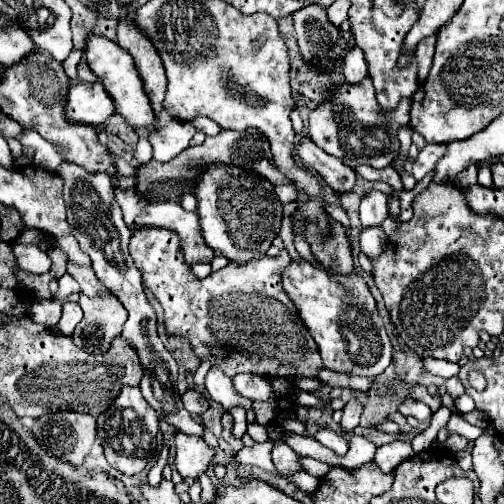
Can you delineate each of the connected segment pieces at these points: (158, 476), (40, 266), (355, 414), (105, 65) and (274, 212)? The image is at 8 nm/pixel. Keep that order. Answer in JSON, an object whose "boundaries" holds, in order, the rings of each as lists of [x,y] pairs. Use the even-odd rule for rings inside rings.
{"boundaries":[[[[162,441],[162,449],[159,453],[158,460],[156,464],[149,471],[147,480],[151,486],[157,487],[159,482],[163,480],[162,471],[165,465],[167,465],[167,458],[169,453],[169,447]]],[[[14,244],[14,254],[18,258],[20,268],[28,274],[44,274],[52,266],[48,254],[34,244]]],[[[350,400],[350,402],[344,406],[344,410],[342,410],[342,422],[340,422],[338,432],[340,432],[342,436],[348,436],[348,434],[358,426],[360,414],[362,414],[360,402],[358,402],[358,400]]],[[[90,34],[88,36],[84,56],[86,56],[86,62],[92,68],[92,72],[100,78],[100,82],[104,84],[108,94],[114,98],[116,112],[122,114],[128,120],[128,124],[134,126],[134,128],[152,128],[156,124],[156,118],[152,114],[150,100],[144,94],[142,80],[140,80],[140,76],[136,72],[132,56],[128,52],[124,52],[116,42],[108,40],[106,36],[100,36],[100,34]]],[[[208,166],[198,180],[196,198],[202,236],[214,252],[236,264],[266,256],[282,226],[282,202],[278,198],[276,204],[274,186],[266,178],[236,166]]]]}

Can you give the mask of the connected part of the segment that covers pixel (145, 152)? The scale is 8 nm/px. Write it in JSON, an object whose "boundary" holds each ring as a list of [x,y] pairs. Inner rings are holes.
{"boundary":[[[140,138],[138,142],[138,148],[136,148],[136,162],[138,164],[144,164],[148,160],[152,160],[152,144],[148,142],[148,138]]]}

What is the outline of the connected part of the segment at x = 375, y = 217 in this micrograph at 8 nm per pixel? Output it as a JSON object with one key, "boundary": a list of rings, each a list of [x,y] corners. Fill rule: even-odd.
{"boundary":[[[372,190],[368,192],[360,202],[360,222],[364,228],[368,226],[382,226],[382,222],[388,218],[388,196]]]}

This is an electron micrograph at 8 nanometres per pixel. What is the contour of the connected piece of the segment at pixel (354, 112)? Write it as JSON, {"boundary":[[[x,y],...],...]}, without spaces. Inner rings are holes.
{"boundary":[[[366,78],[364,82],[352,86],[344,84],[334,92],[324,104],[320,104],[314,112],[310,112],[310,126],[308,134],[316,146],[324,152],[340,158],[346,166],[354,168],[356,164],[370,164],[374,168],[390,166],[400,150],[400,142],[396,132],[400,126],[406,126],[410,120],[410,100],[404,98],[394,112],[382,114],[372,80]]]}

